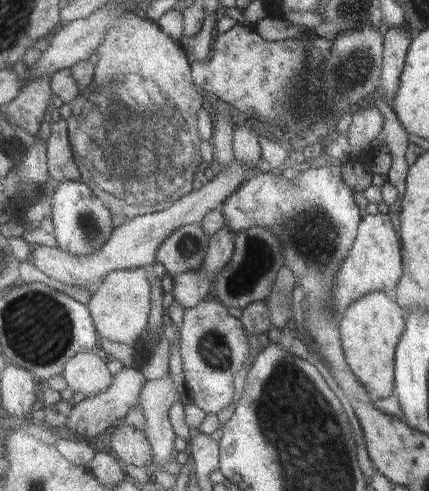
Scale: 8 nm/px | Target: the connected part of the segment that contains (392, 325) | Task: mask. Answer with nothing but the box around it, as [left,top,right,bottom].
[341,291,408,399]

